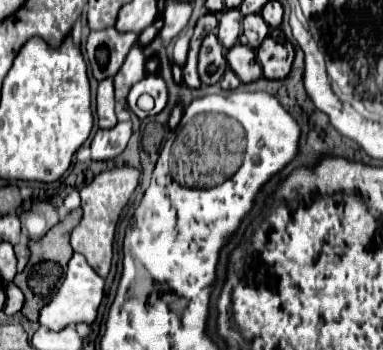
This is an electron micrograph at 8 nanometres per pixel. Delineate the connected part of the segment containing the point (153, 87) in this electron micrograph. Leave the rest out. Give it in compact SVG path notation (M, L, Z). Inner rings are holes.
M147 75L147 77L143 77L139 83L135 83L135 85L131 87L129 97L127 97L127 103L129 103L131 111L133 111L139 119L145 119L145 117L151 117L151 115L161 113L163 107L167 105L167 85L165 85L163 77L159 77L159 75ZM143 93L147 93L147 95L153 97L155 109L151 109L151 111L141 111L141 109L137 107L137 99L139 99L139 95L143 95Z

